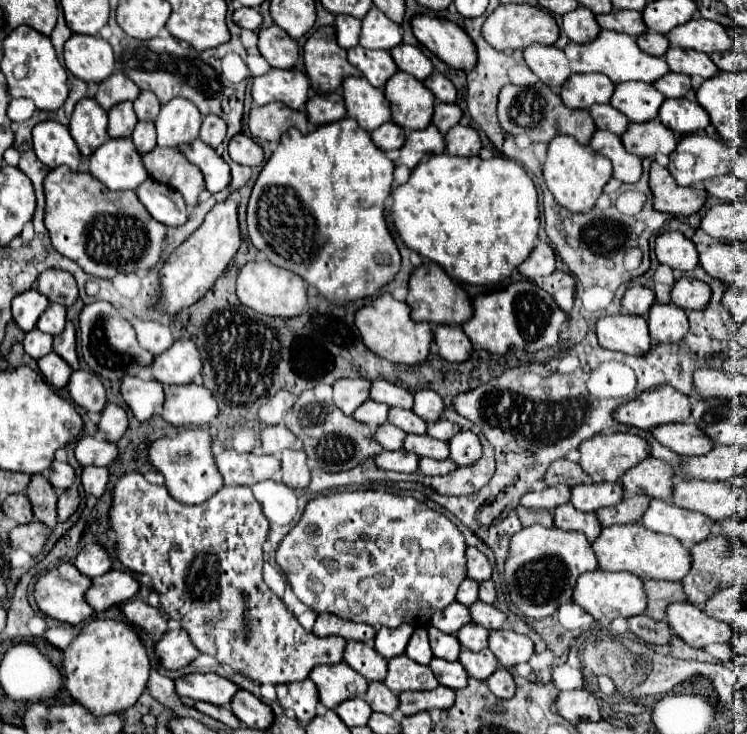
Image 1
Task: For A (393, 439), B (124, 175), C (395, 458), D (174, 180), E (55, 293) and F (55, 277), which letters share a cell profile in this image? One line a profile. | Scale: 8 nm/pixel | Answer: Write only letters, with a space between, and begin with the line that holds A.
A
B
C
D
E F

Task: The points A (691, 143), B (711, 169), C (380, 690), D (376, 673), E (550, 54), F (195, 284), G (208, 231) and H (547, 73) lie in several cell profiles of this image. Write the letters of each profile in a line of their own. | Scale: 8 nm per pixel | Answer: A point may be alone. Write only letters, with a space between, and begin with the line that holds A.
A B
C
D
E H
F G

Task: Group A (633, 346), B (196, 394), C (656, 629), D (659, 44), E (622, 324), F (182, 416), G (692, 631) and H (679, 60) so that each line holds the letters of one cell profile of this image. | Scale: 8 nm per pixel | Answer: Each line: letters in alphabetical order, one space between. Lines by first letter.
A E
B F
C
D
G
H

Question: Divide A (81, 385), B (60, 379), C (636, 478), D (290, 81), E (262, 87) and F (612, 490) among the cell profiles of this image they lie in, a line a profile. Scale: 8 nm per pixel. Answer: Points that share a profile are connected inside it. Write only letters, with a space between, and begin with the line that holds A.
A
B
C
D E
F

